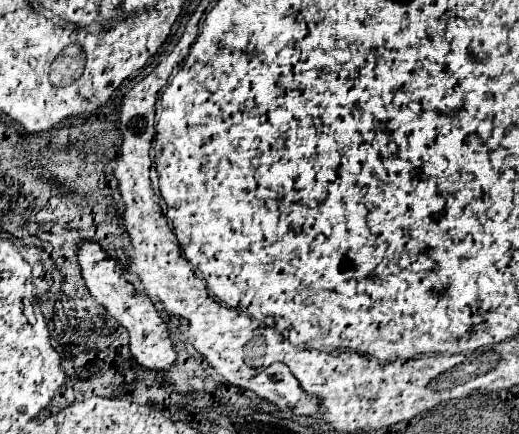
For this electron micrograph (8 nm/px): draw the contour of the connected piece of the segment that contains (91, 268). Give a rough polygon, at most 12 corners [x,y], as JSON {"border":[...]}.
{"border":[[98,243],[78,261],[92,297],[128,329],[142,367],[176,363],[168,327],[150,297],[124,279]]}

